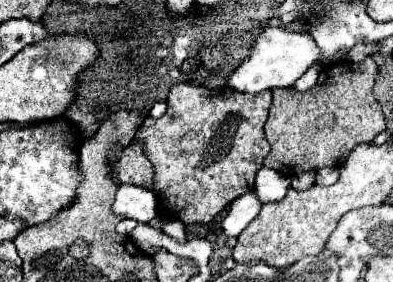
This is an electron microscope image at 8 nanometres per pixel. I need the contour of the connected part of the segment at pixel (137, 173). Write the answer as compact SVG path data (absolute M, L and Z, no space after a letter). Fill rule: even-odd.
M131 143L131 145L123 147L121 157L117 159L117 163L113 167L119 173L121 183L131 183L131 185L139 185L143 189L151 189L153 167L151 167L149 159L145 159L141 145Z

